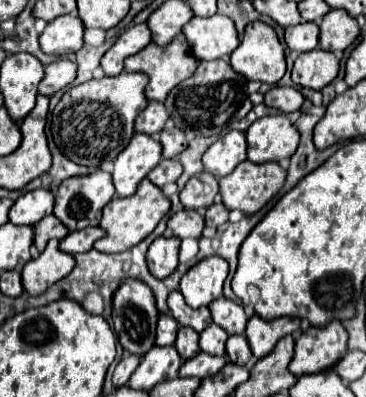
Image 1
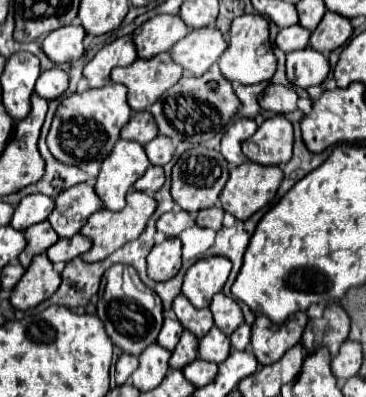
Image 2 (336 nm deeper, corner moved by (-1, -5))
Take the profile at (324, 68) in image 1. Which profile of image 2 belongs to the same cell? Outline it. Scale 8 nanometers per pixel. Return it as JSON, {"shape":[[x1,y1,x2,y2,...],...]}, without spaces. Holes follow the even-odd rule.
{"shape":[[310,46,304,50,290,52,286,56,286,74,294,86,310,88,314,84,322,84,328,72,328,60,316,50,310,50]]}

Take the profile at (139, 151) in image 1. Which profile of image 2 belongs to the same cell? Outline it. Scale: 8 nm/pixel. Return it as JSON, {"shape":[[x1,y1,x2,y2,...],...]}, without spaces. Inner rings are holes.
{"shape":[[118,140,112,152,102,160,100,174,96,178,96,194,108,210,122,210,126,204,126,192,148,170,150,160,136,142]]}

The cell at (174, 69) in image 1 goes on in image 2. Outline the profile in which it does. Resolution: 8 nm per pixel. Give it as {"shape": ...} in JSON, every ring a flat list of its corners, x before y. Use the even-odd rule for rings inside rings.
{"shape":[[162,52,148,60,134,60,126,68,114,68,110,80,128,88,128,106,134,112,148,110,170,86,182,76,182,68,170,62,170,54]]}

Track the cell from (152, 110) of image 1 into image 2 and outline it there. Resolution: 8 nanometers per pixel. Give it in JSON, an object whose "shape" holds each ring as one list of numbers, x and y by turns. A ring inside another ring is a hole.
{"shape":[[134,112,130,122,122,128,120,138,132,140,138,144,148,144,158,134,158,128,154,126,154,118,150,118,150,112]]}

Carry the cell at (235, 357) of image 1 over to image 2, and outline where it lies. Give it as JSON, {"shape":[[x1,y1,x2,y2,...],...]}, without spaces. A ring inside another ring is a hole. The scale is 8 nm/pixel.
{"shape":[[246,322,240,324,240,326,234,330,234,334,230,336,230,340,232,340,232,348,244,350,244,348,248,346,248,342,250,342,250,326,248,326]]}

